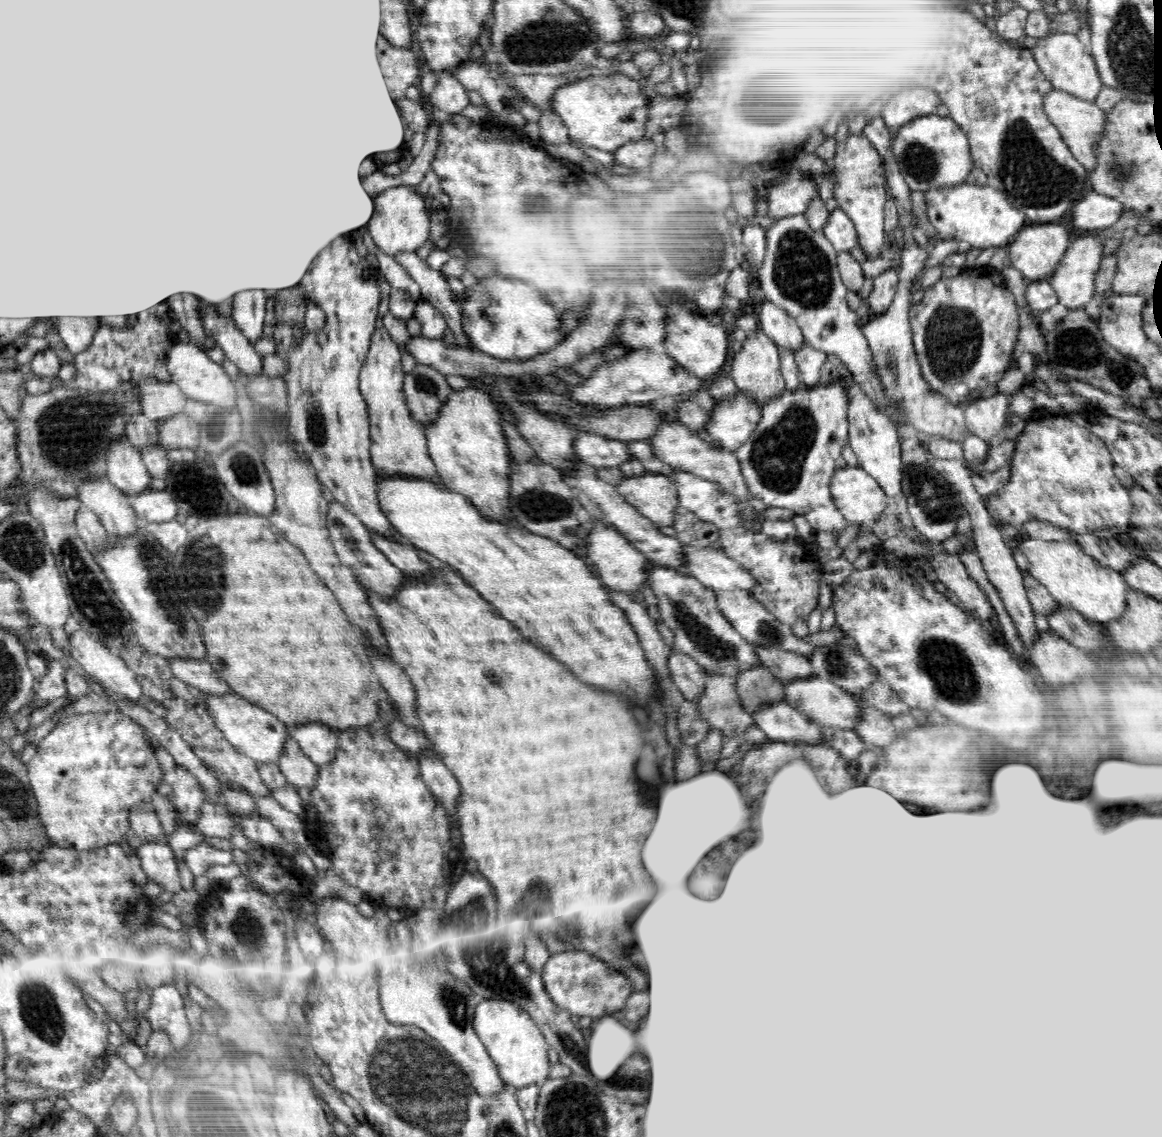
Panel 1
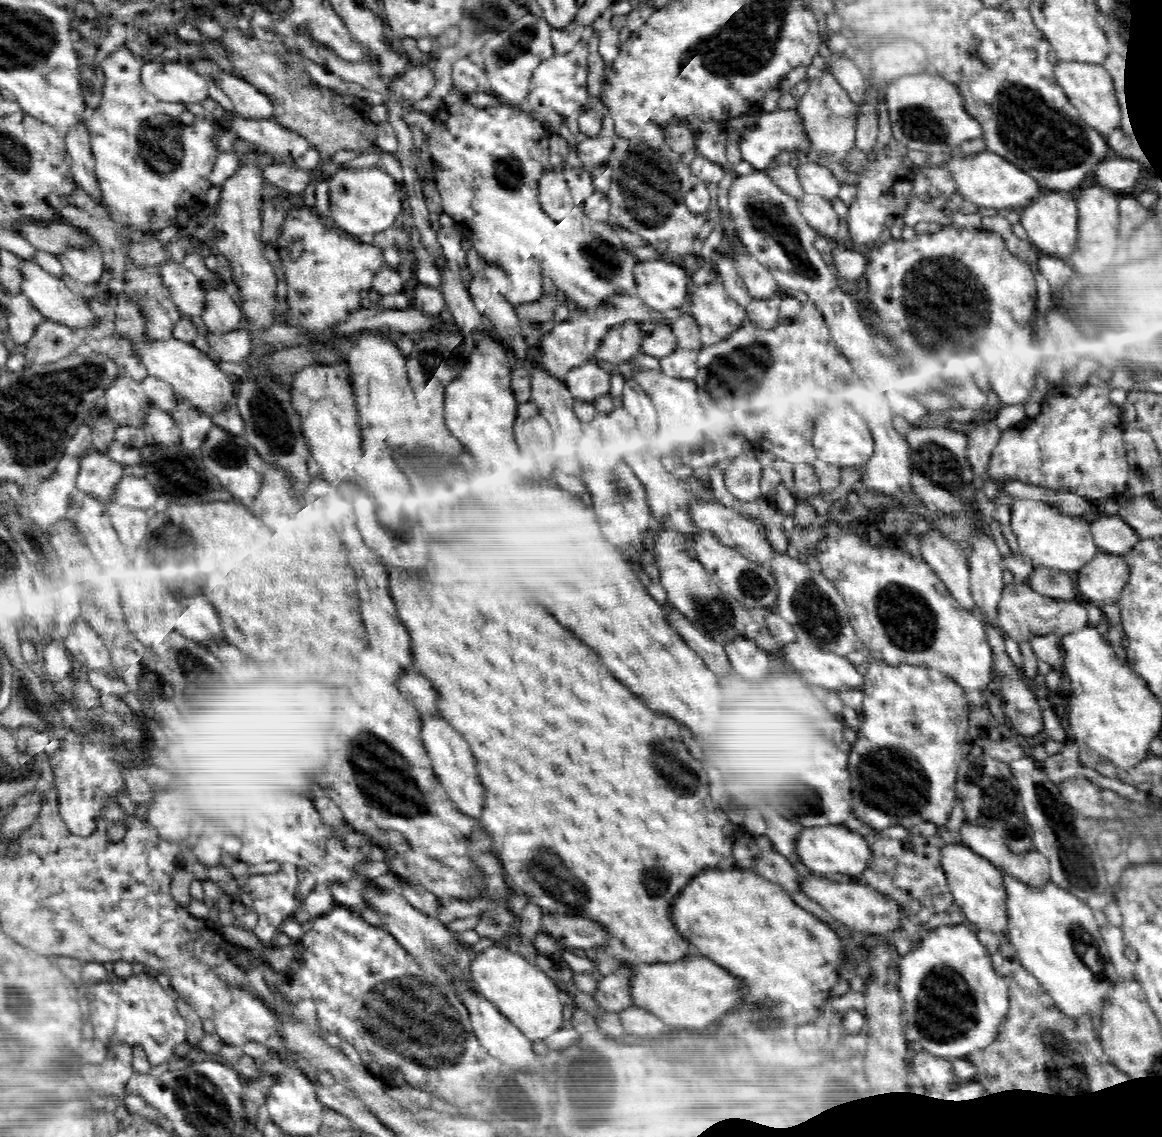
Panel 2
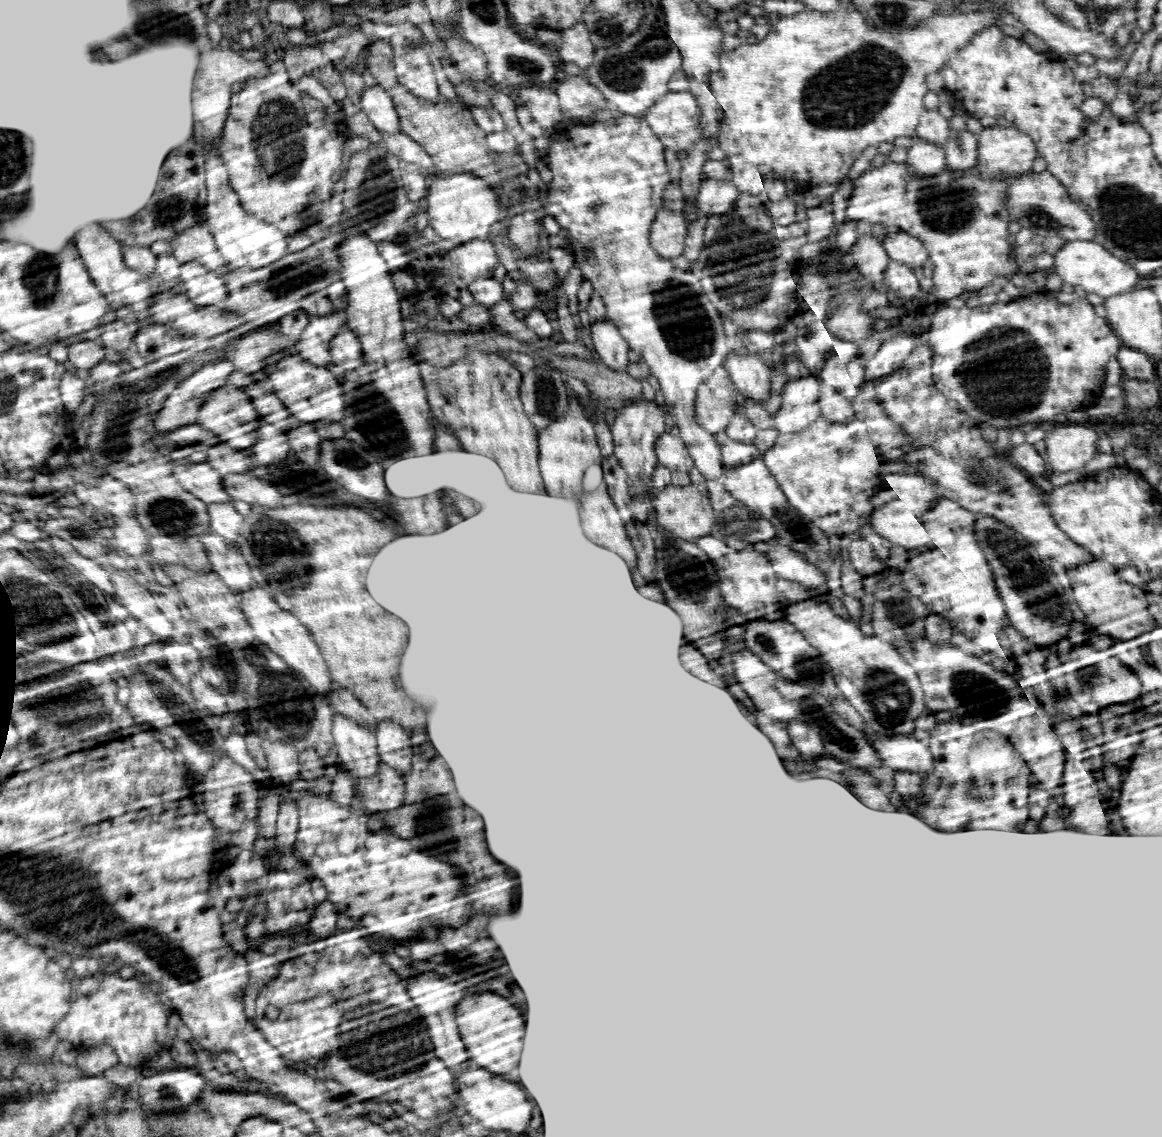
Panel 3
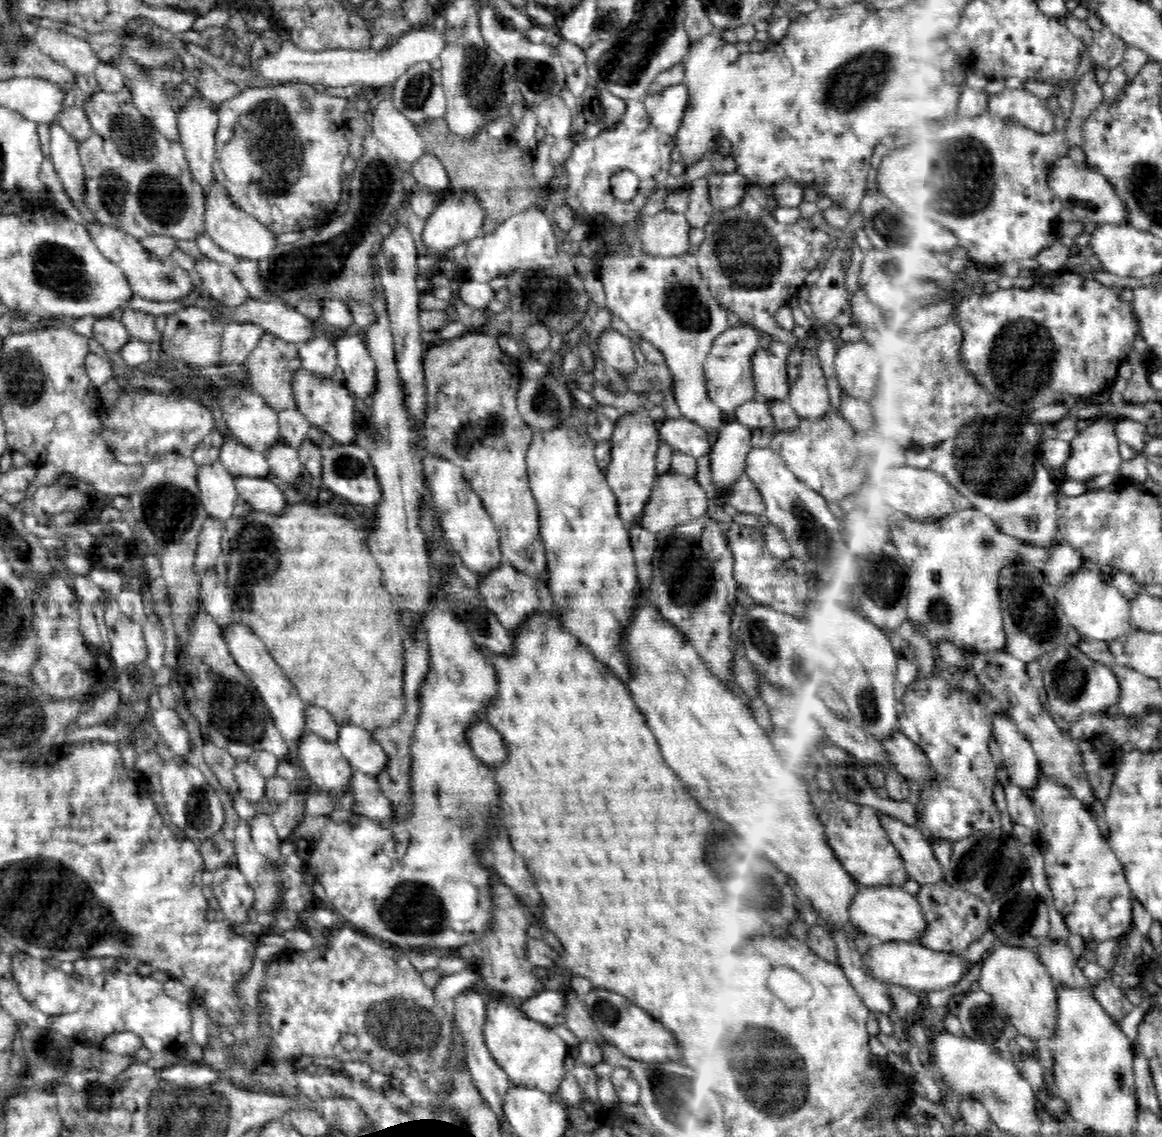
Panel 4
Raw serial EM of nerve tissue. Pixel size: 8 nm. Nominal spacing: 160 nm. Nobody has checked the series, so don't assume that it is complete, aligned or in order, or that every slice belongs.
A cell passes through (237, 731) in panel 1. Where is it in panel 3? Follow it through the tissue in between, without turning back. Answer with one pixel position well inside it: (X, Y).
(356, 745)

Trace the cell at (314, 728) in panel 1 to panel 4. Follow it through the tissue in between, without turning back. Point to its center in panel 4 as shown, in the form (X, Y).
(358, 746)

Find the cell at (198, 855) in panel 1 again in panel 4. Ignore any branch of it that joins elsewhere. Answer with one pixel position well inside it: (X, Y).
(234, 894)

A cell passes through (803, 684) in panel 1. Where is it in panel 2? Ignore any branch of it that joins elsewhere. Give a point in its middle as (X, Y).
(816, 668)

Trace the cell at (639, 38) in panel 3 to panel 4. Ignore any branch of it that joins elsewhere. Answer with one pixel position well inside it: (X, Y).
(657, 38)

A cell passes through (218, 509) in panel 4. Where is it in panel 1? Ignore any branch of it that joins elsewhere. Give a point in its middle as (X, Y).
(125, 468)

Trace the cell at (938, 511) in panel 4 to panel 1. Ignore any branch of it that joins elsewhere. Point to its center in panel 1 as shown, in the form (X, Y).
(861, 498)

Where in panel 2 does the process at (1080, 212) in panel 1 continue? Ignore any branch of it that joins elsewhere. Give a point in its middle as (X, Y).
(1116, 174)

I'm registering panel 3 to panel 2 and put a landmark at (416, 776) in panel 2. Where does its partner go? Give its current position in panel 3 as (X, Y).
(461, 818)

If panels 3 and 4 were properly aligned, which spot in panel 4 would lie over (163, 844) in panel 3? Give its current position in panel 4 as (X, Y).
(136, 860)

